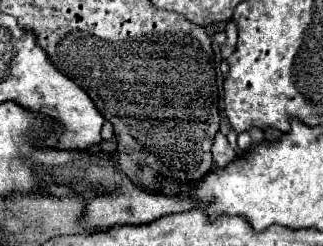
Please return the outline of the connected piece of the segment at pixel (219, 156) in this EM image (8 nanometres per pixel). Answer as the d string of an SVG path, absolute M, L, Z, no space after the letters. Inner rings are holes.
M217 134L213 140L213 160L217 166L227 166L235 158L235 150L227 142L225 134Z

